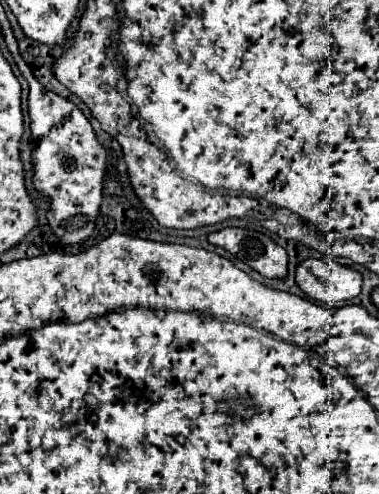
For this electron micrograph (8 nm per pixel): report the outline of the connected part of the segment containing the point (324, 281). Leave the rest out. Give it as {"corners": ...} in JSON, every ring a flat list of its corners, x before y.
{"corners":[[306,259,296,269,296,285,310,299,334,305,360,295,362,275,338,263]]}

